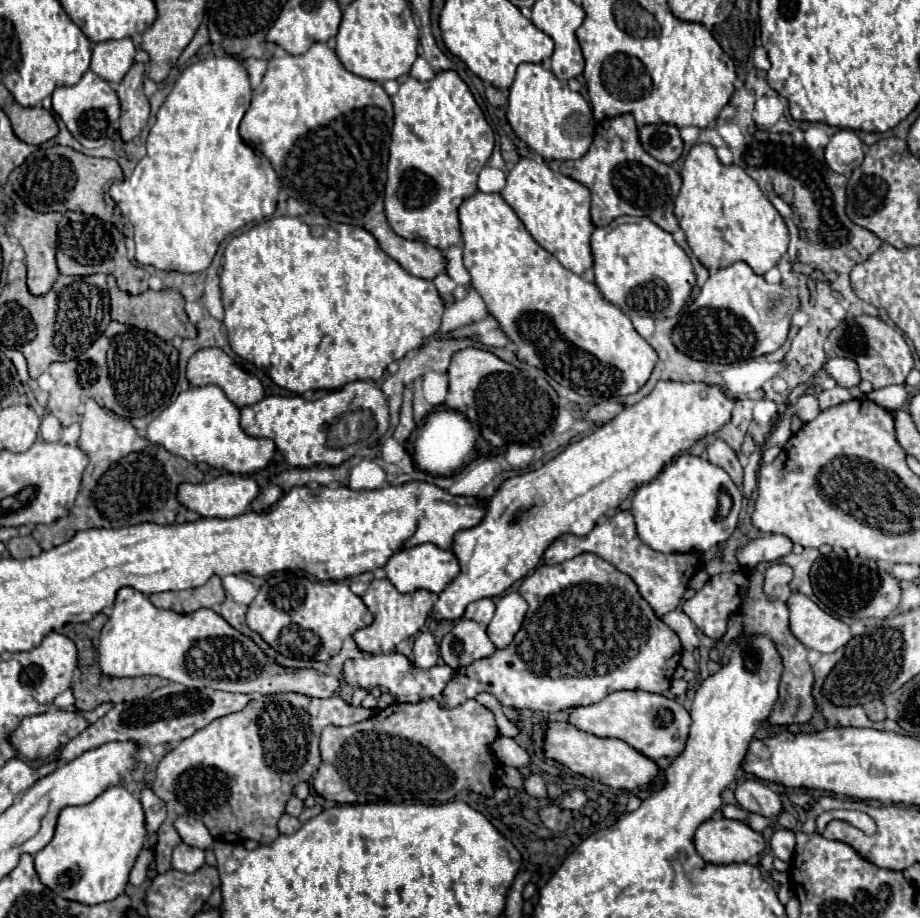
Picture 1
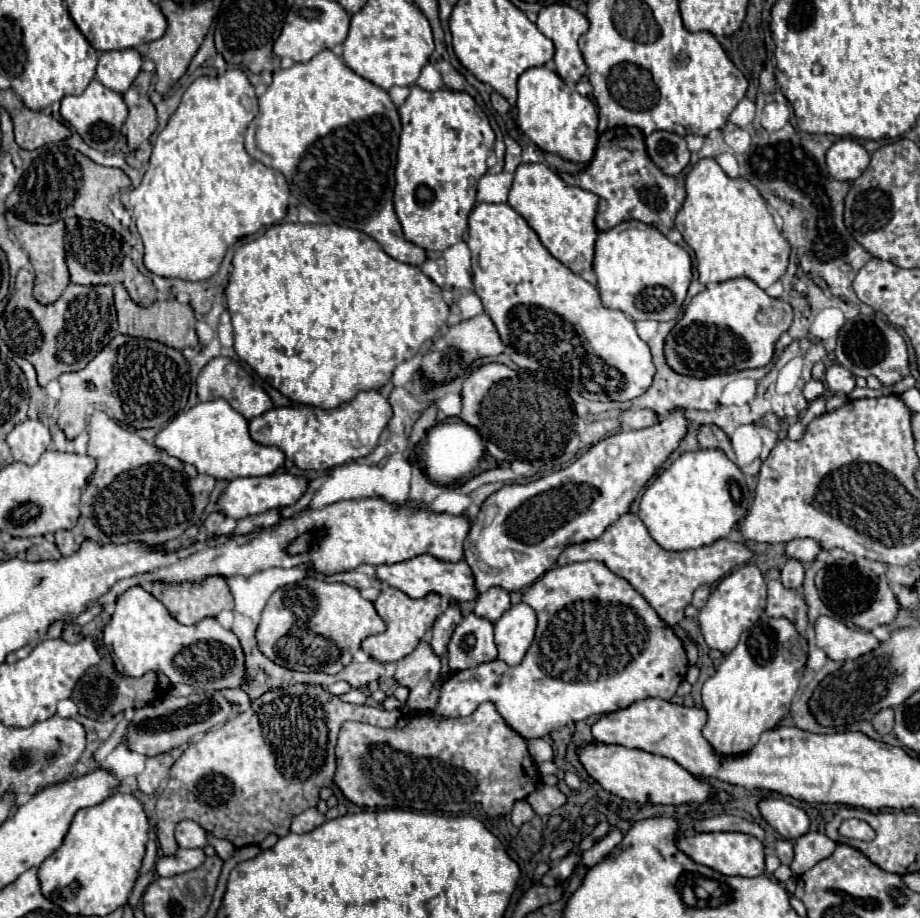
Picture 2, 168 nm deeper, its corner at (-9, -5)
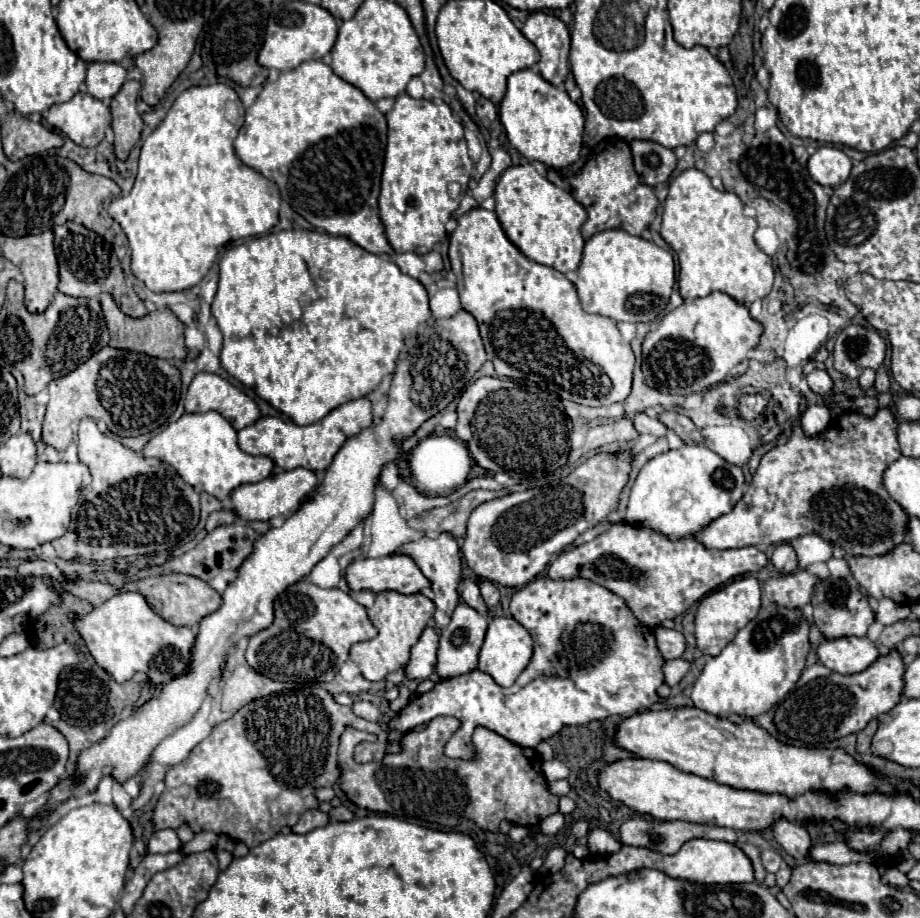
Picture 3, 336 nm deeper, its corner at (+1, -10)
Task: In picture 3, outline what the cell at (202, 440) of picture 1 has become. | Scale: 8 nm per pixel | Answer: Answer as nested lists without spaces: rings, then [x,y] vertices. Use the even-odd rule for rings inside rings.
[[[218,412],[180,416],[176,422],[158,432],[142,452],[146,458],[160,458],[170,464],[190,486],[196,486],[218,500],[226,500],[240,484],[268,478],[274,468],[274,462],[268,456],[252,456],[242,452],[236,440],[236,430]]]

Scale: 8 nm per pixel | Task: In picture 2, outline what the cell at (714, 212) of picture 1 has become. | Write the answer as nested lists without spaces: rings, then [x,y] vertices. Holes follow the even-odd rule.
[[[700,159],[686,175],[686,199],[676,215],[676,229],[696,253],[702,285],[748,277],[768,289],[786,273],[790,245],[776,229],[760,191],[746,179],[728,177],[714,159]]]

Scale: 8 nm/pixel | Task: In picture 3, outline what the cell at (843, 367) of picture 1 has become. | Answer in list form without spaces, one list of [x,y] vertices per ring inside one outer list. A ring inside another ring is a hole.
[[[814,370],[812,374],[806,376],[806,380],[808,380],[808,386],[810,386],[816,394],[820,394],[820,396],[824,396],[824,398],[832,394],[834,382],[832,382],[832,378],[828,376],[826,370]]]

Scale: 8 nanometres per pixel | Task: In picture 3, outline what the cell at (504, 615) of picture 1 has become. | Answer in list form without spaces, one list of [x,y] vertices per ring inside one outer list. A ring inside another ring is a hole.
[[[496,616],[490,620],[486,640],[482,644],[478,658],[478,668],[482,672],[490,674],[500,686],[512,686],[516,676],[530,662],[530,656],[532,656],[532,638],[530,632],[520,622],[516,622],[512,616]]]

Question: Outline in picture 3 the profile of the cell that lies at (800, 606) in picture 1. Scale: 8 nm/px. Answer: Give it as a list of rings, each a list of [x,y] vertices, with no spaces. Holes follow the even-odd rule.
[[[834,638],[822,640],[816,648],[818,660],[838,674],[854,674],[868,668],[878,658],[878,648],[868,638]]]

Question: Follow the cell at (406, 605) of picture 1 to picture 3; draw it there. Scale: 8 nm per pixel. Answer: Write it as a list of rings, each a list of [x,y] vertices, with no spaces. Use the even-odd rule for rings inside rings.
[[[378,592],[374,606],[368,610],[370,622],[376,626],[378,636],[368,642],[358,642],[350,648],[350,660],[360,666],[362,676],[368,680],[384,680],[388,672],[400,670],[410,658],[410,648],[418,642],[422,630],[434,616],[434,602],[424,594],[404,596],[398,592]]]

